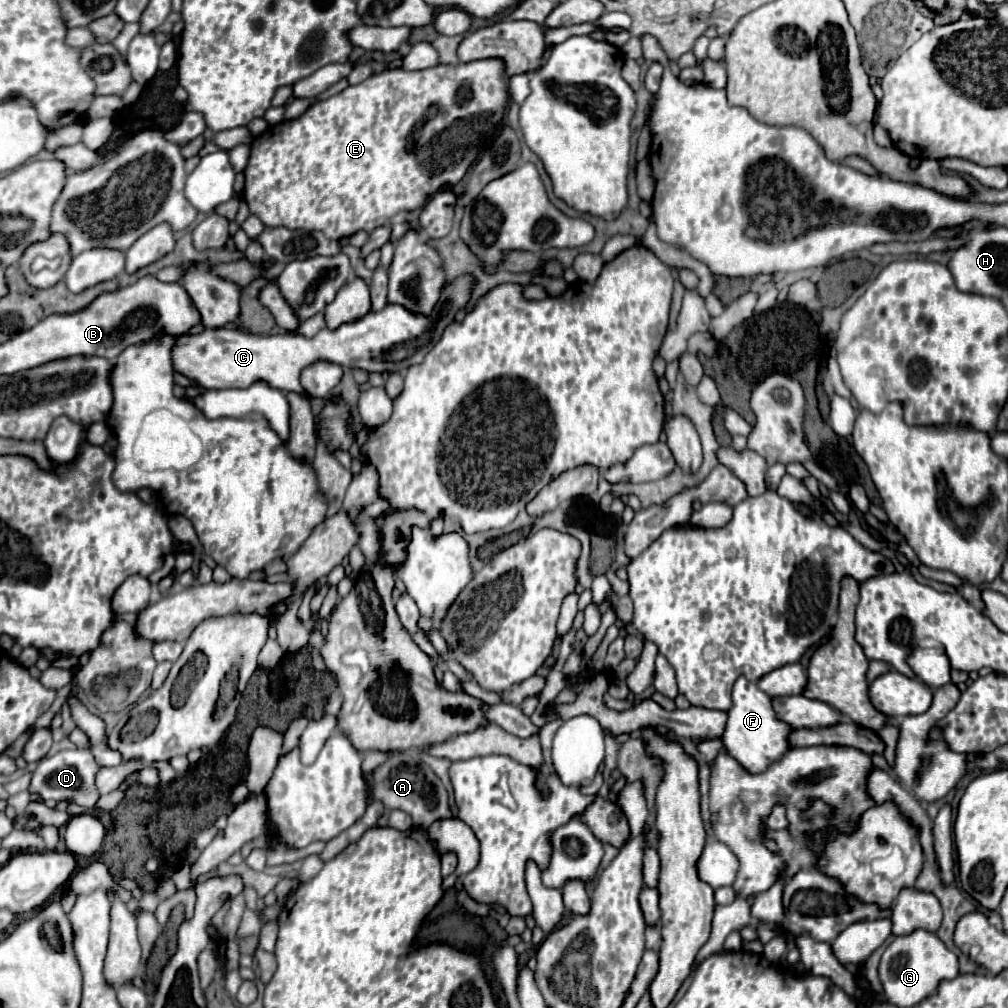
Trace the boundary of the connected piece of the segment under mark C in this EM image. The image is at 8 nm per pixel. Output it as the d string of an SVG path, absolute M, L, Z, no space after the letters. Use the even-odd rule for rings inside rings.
M460 275L460 277L456 277L454 281L448 281L446 283L446 287L442 289L442 297L440 297L440 301L438 301L438 305L434 307L434 313L430 313L430 317L422 317L422 313L410 313L410 309L402 309L402 305L386 305L382 311L370 311L366 317L362 317L362 319L358 319L358 321L354 321L354 323L346 323L346 325L340 325L338 329L322 329L318 335L314 335L314 337L304 337L304 335L292 335L292 333L286 333L286 335L254 335L254 333L248 333L248 331L242 331L242 329L236 329L236 327L232 327L232 329L204 329L204 331L200 331L200 333L196 333L196 335L178 335L178 337L174 337L174 349L172 349L172 361L174 361L174 371L176 373L182 373L182 375L186 375L190 381L196 381L200 387L204 387L204 389L244 389L244 387L248 387L248 385L252 385L254 381L258 381L258 379L262 379L262 381L268 381L272 387L276 387L276 389L280 389L280 391L294 391L294 393L298 393L298 395L302 395L302 397L306 397L306 399L310 399L308 395L306 395L306 391L302 389L302 385L300 385L300 371L304 369L304 367L308 367L310 363L314 363L314 361L332 361L332 363L338 363L338 365L342 365L342 367L350 367L350 369L364 369L364 371L378 371L378 373L382 373L382 371L400 371L400 369L404 369L406 365L410 367L410 365L416 365L416 363L422 363L422 359L424 359L424 355L434 347L434 343L442 337L442 333L444 333L444 329L446 329L446 325L450 325L452 321L454 321L454 315L456 315L456 311L460 311L460 309L464 309L466 305L468 305L468 301L470 301L470 297L472 297L472 289L474 289L474 277L472 275ZM422 333L424 333L424 349L420 347L418 349L418 345L414 345L414 343L418 343L420 339L422 339ZM402 343L408 343L408 345L414 345L414 349L412 349L412 353L408 355L408 359L404 359L404 361L388 361L388 359L384 359L384 355L390 351L390 349L394 349L396 345L402 345Z

